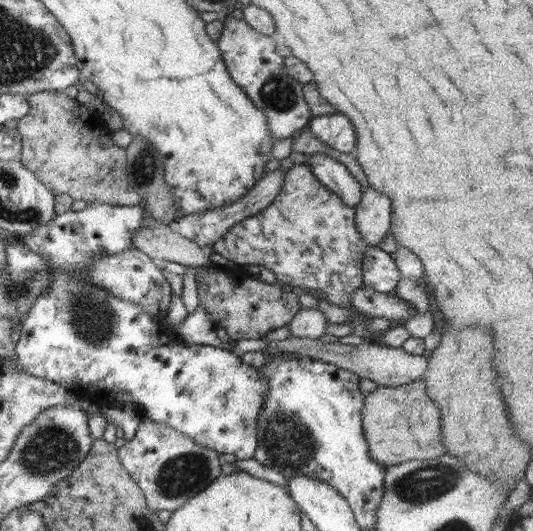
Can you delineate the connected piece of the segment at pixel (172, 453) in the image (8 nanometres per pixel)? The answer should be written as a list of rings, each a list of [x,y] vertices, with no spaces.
[[[144,417],[133,438],[118,449],[118,456],[125,471],[143,490],[149,510],[177,510],[209,484],[221,477],[221,454],[197,444],[187,435],[166,424]]]

